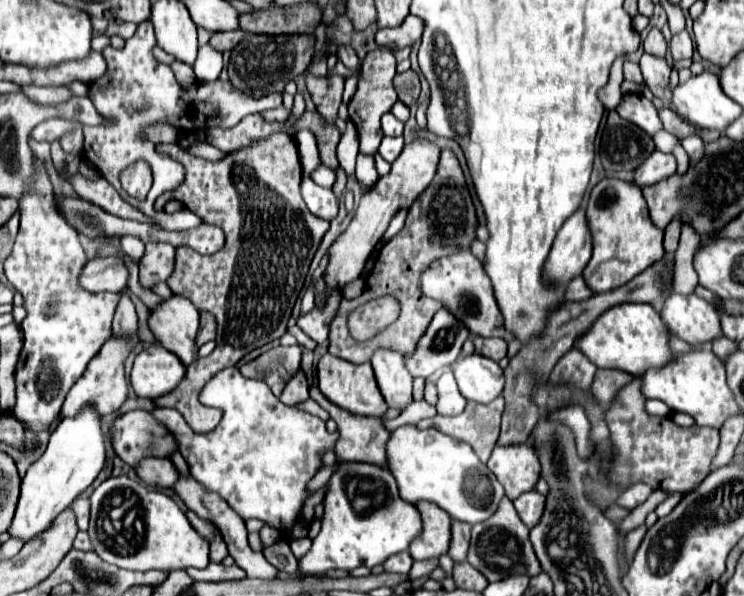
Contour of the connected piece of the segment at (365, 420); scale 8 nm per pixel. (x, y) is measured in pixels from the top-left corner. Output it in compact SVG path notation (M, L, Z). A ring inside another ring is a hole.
M318 387L312 389L312 399L322 405L330 417L336 421L336 431L338 431L338 441L334 445L334 453L338 461L364 461L364 463L374 463L386 467L386 439L390 437L388 431L382 425L380 417L360 417L354 413L348 413L346 409L330 403Z

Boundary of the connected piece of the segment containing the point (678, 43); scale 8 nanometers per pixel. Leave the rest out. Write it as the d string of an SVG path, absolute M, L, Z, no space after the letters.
M686 31L674 35L670 41L670 51L672 51L674 59L690 59L694 53L694 43L692 43L690 35Z

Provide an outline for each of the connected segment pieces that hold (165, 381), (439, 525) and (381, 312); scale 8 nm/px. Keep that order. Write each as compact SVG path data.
M156 343L136 355L130 383L138 397L156 399L170 393L170 389L176 389L184 373L186 367L182 365L182 361L160 343Z
M430 501L416 503L422 517L422 533L410 543L410 555L414 559L430 559L440 557L450 547L450 525L452 519L446 511Z
M382 297L370 301L364 309L354 309L348 315L348 329L356 341L364 341L380 333L384 325L392 323L400 313L400 303L394 297Z

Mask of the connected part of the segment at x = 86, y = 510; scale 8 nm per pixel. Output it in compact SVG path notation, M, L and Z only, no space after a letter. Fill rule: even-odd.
M78 497L78 501L74 501L74 505L70 505L70 509L74 509L76 513L76 521L80 531L88 529L88 519L90 519L90 501Z

